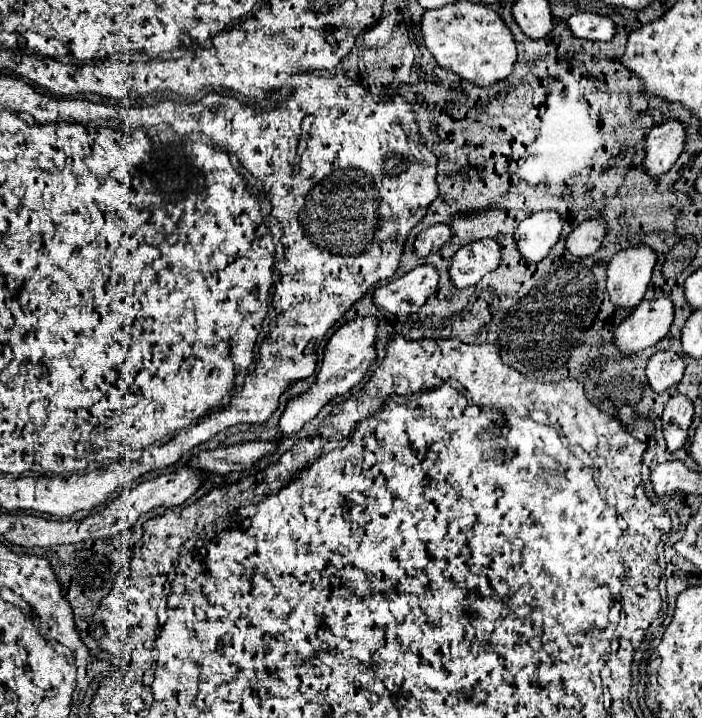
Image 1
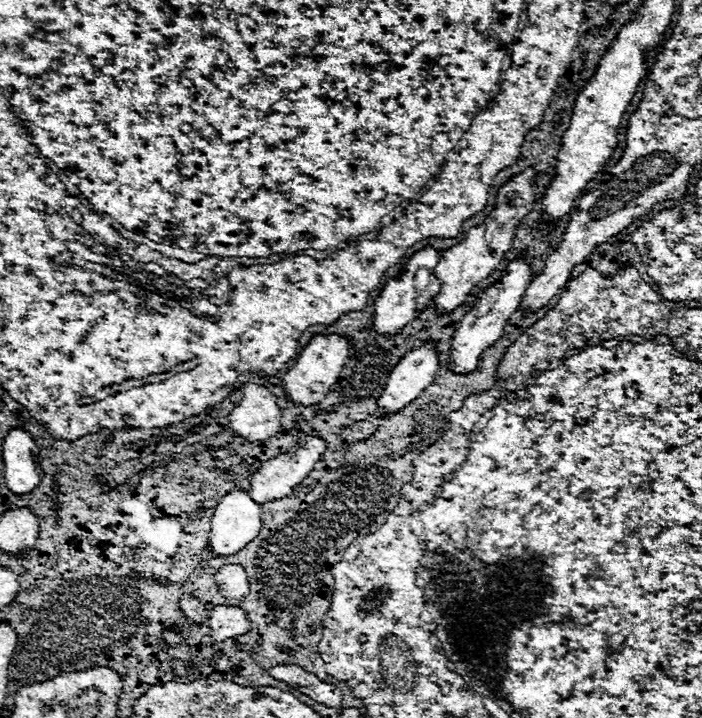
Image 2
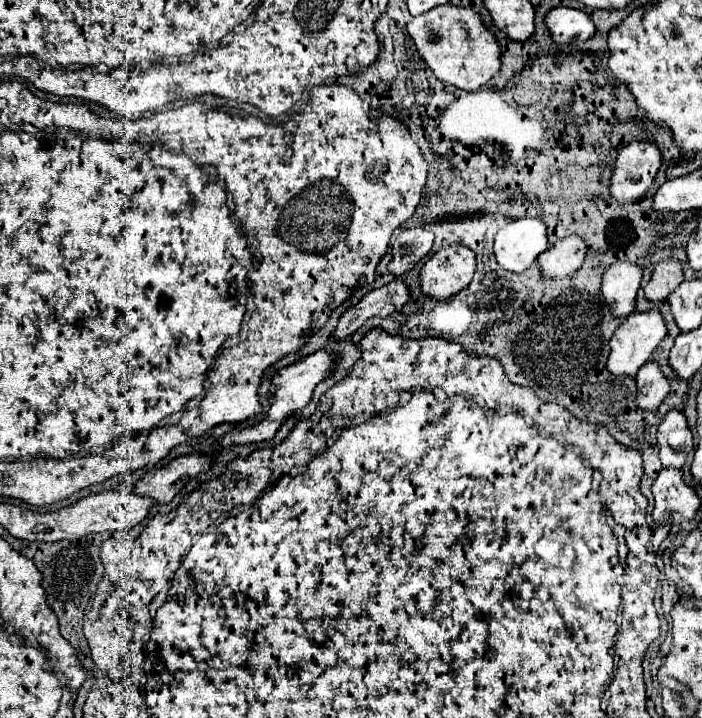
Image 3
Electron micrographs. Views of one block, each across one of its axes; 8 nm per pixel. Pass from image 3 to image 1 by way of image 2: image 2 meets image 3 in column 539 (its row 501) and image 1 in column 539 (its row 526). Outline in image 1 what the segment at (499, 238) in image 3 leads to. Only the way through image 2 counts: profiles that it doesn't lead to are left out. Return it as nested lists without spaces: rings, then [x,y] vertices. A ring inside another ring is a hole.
[[[544,210],[528,216],[516,228],[516,242],[526,262],[540,262],[550,248],[560,240],[562,216],[554,210]]]

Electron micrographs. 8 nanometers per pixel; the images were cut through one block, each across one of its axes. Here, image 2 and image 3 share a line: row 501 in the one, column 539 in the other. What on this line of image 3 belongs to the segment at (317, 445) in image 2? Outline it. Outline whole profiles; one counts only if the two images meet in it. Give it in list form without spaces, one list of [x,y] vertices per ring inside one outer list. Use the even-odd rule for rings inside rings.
[[[568,236],[536,258],[542,278],[566,278],[578,270],[578,258],[586,256],[586,244],[578,236]]]

